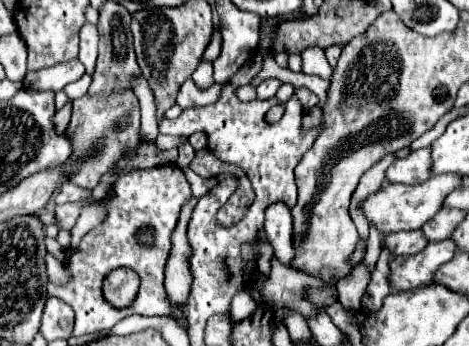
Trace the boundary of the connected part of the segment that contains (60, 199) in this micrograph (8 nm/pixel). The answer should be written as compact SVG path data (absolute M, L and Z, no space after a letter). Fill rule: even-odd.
M64 183L56 195L56 203L68 203L68 201L82 201L82 199L88 199L90 197L90 191L86 189L80 189L76 187L74 183Z

